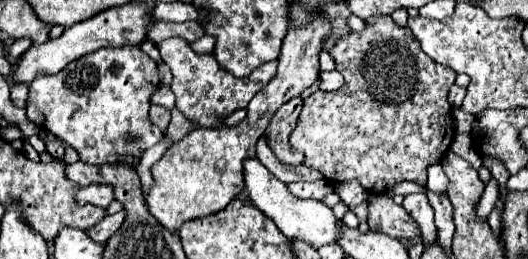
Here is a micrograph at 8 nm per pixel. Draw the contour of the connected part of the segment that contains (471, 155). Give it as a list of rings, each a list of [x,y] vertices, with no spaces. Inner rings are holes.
[[[464,133],[464,135],[456,135],[454,141],[452,141],[452,145],[450,145],[450,151],[454,151],[456,155],[460,155],[462,159],[466,159],[474,169],[482,167],[480,155],[476,153],[476,149],[474,149],[474,145],[472,145],[470,135],[466,135],[466,133]]]

